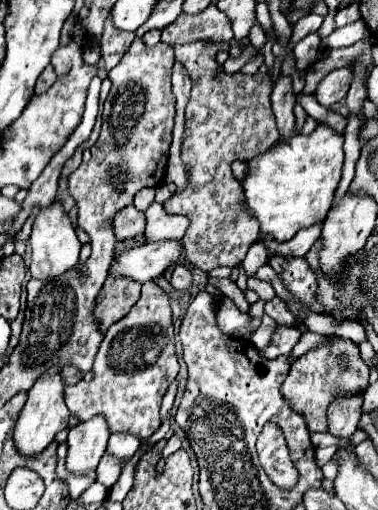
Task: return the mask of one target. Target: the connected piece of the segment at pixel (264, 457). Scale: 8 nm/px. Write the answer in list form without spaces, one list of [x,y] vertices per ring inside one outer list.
[[[275,424],[263,427],[257,438],[257,452],[261,466],[269,480],[279,488],[293,488],[297,484],[297,470],[289,456],[283,432],[275,428]]]

